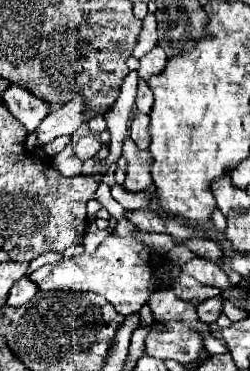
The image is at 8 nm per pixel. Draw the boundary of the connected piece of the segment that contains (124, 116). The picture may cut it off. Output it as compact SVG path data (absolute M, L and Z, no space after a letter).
M131 71L123 85L121 85L121 93L115 101L115 105L105 113L105 121L107 121L107 131L111 135L111 143L109 143L109 155L101 162L100 168L114 173L117 167L117 159L121 157L121 145L123 139L127 137L129 131L129 121L133 117L133 107L135 107L135 95L137 95L137 73Z

